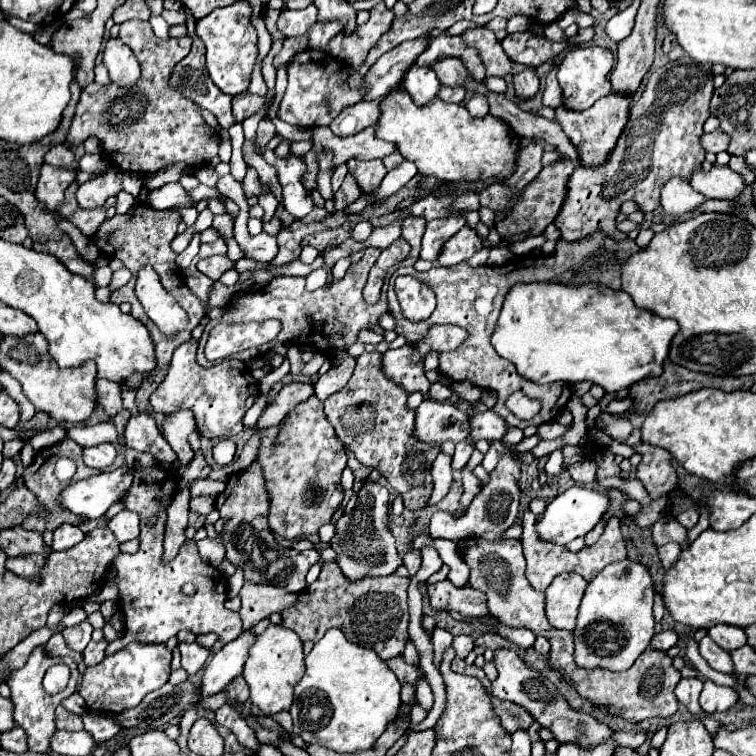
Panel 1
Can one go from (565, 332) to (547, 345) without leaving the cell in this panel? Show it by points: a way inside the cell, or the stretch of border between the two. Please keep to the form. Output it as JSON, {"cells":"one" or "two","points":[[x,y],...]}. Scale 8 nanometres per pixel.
{"cells":"one","points":[[556,339]]}

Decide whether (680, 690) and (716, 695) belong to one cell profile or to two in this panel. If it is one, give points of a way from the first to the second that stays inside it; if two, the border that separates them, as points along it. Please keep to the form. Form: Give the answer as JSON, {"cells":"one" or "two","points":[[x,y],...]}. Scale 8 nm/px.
{"cells":"two","points":[[704,680],[704,687],[699,697],[699,703],[704,713]]}

